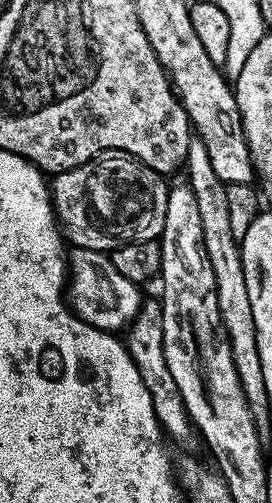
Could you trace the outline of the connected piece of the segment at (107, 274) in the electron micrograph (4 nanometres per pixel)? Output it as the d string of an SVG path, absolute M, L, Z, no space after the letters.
M74 247L68 255L68 302L70 310L88 325L101 331L118 333L133 323L144 305L139 284L133 283L116 269L109 254Z

